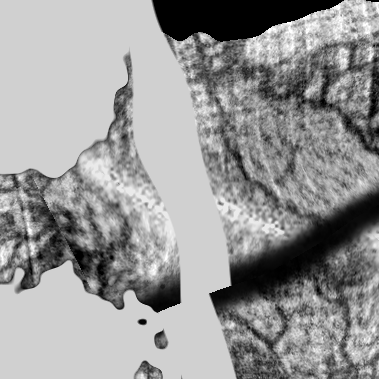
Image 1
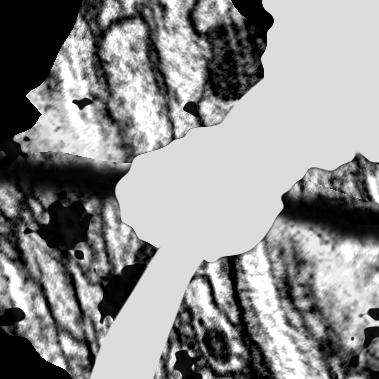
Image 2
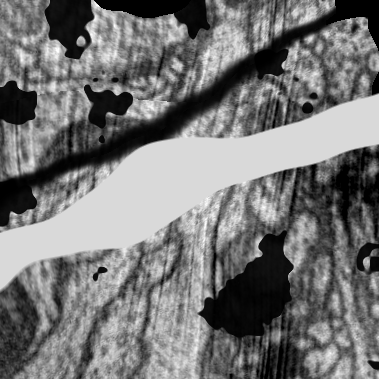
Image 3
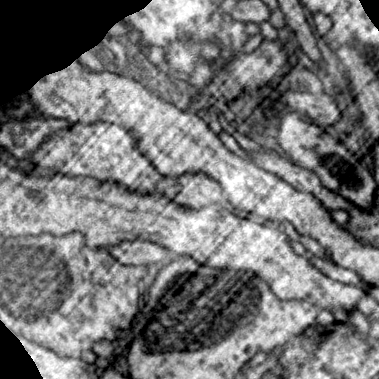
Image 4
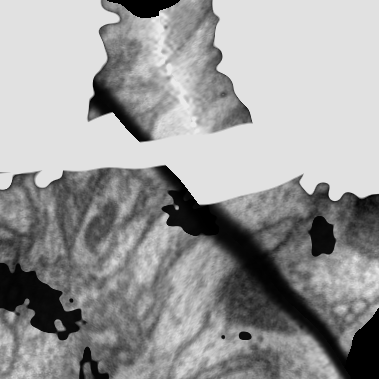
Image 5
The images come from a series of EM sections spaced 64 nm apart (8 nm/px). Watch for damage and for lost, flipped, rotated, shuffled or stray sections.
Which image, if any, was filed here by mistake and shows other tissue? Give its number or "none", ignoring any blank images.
1

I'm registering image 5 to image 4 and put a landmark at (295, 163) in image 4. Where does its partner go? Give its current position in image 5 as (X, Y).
(131, 215)

